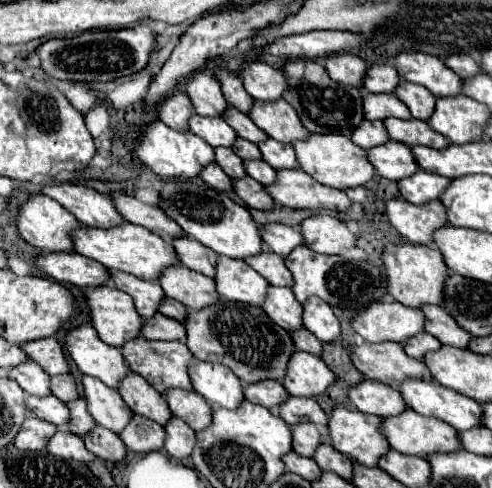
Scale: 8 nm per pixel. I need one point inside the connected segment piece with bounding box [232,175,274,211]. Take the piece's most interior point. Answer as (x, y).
(251, 192)

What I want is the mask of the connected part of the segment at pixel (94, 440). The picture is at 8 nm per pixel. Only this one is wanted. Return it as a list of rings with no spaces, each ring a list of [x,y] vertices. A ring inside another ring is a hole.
[[[96,425],[92,431],[88,431],[88,435],[82,435],[82,441],[90,453],[94,453],[96,457],[100,457],[104,461],[112,461],[112,463],[126,461],[128,449],[124,447],[124,443],[120,443],[120,437],[100,425]]]

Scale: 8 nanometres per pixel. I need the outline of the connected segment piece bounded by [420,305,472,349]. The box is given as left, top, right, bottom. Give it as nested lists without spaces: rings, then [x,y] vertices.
[[[428,305],[428,307],[420,307],[420,309],[424,311],[424,321],[426,321],[424,331],[428,331],[436,339],[440,339],[440,343],[444,343],[444,345],[452,345],[458,349],[468,347],[468,341],[472,335],[468,335],[468,331],[460,329],[460,325],[456,325],[456,321],[440,305]]]

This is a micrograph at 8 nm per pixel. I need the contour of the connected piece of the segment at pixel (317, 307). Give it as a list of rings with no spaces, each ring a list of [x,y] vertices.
[[[312,297],[312,299],[306,299],[302,307],[304,307],[304,313],[302,313],[304,327],[310,333],[314,333],[320,341],[332,341],[340,335],[340,321],[332,313],[328,303]]]

